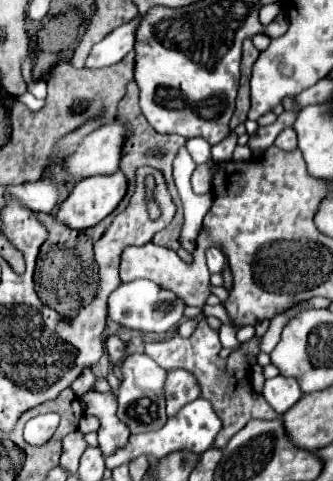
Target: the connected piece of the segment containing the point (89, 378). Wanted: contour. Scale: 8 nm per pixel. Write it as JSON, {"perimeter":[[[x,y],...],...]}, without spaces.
{"perimeter":[[[85,369],[83,375],[73,381],[71,389],[73,389],[73,393],[75,393],[77,397],[81,397],[81,395],[85,395],[87,391],[93,389],[93,383],[95,383],[95,375],[91,373],[91,369]]]}

